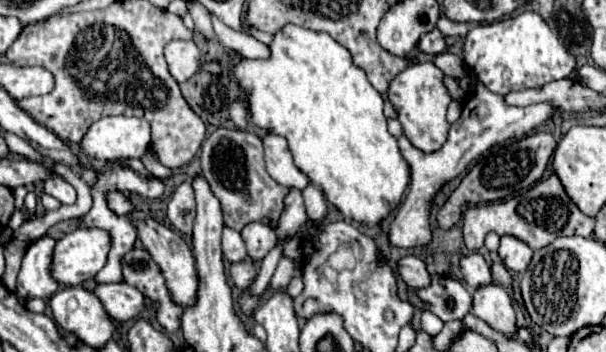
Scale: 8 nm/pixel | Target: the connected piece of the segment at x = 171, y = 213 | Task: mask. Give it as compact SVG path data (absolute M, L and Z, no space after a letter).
M189 181L181 183L171 195L171 201L167 205L167 219L177 231L191 237L193 219L195 219L195 195Z

